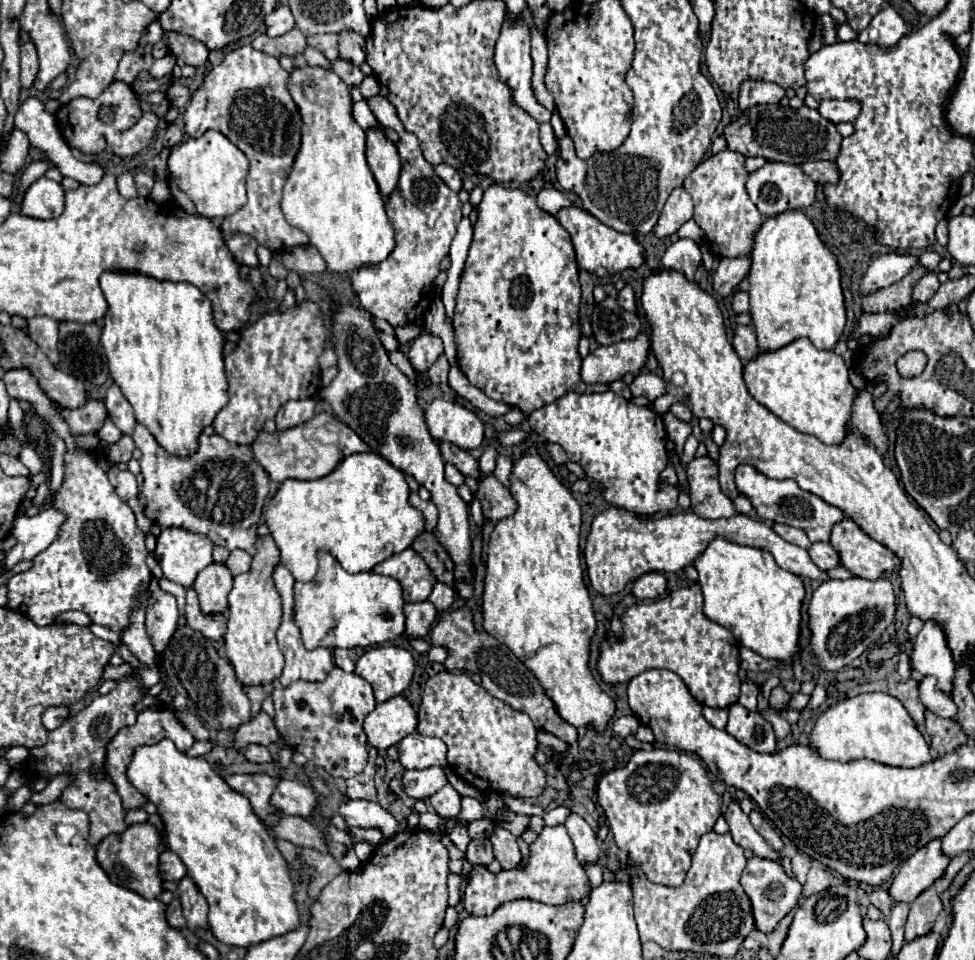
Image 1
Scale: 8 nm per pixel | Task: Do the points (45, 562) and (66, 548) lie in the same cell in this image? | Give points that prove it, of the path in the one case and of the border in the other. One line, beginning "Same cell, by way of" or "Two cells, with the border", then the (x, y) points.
Same cell, by way of (52, 551)

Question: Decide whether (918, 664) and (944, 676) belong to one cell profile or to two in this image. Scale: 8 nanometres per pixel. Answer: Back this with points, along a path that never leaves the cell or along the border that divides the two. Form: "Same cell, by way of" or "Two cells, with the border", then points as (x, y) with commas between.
Same cell, by way of (932, 665)

